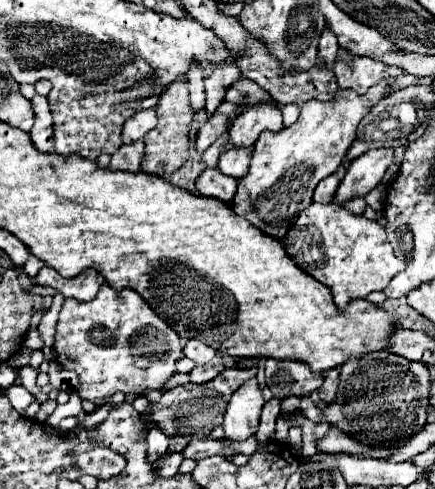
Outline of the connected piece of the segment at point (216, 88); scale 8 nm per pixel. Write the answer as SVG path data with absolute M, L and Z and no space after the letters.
M228 64L226 68L218 68L218 72L212 72L208 78L204 78L206 86L206 114L208 118L216 112L216 108L224 102L228 88L242 78L238 66Z

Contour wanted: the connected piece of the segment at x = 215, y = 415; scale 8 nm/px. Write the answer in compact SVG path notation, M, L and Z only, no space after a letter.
M226 368L222 374L218 374L214 380L206 382L206 384L186 384L186 386L176 386L168 392L164 392L164 398L160 398L158 402L154 402L154 414L144 420L144 427L149 431L153 427L158 427L168 436L198 436L204 428L214 430L216 426L222 424L224 418L224 410L226 404L230 400L230 396L250 378L256 376L256 368L248 368L248 370L238 370L238 368Z

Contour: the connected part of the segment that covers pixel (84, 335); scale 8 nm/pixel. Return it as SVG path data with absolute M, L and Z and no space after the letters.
M102 284L98 296L90 302L66 300L60 310L60 320L56 326L56 362L78 374L80 388L78 396L90 400L96 406L104 406L106 398L114 396L116 392L144 396L146 390L164 390L168 378L178 374L176 362L182 358L182 344L178 334L160 318L156 312L138 296L134 290L114 292L108 284Z

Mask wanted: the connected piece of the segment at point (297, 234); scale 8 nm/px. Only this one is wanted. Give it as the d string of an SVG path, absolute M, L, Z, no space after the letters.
M314 202L302 212L294 228L282 238L282 246L304 272L332 290L332 298L340 310L344 310L350 300L366 298L374 290L384 290L388 282L406 268L406 262L394 256L386 232L378 222L356 216L334 202Z

